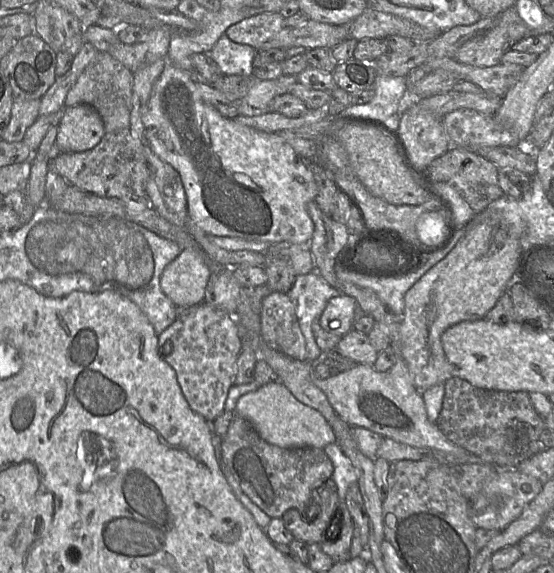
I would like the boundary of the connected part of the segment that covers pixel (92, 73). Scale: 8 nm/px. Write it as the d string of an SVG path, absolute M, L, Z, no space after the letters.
M99 52L67 93L63 108L86 104L100 115L106 133L130 128L133 73L107 52Z

